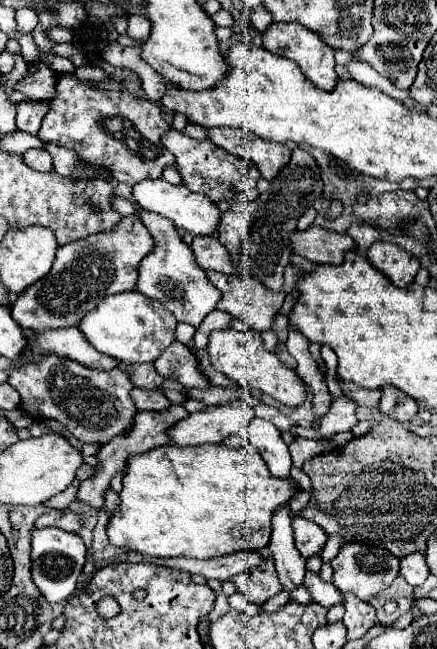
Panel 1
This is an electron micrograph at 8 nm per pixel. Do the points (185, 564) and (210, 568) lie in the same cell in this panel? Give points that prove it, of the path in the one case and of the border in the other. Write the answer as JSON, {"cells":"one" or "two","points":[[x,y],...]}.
{"cells":"one","points":[[197,567]]}

